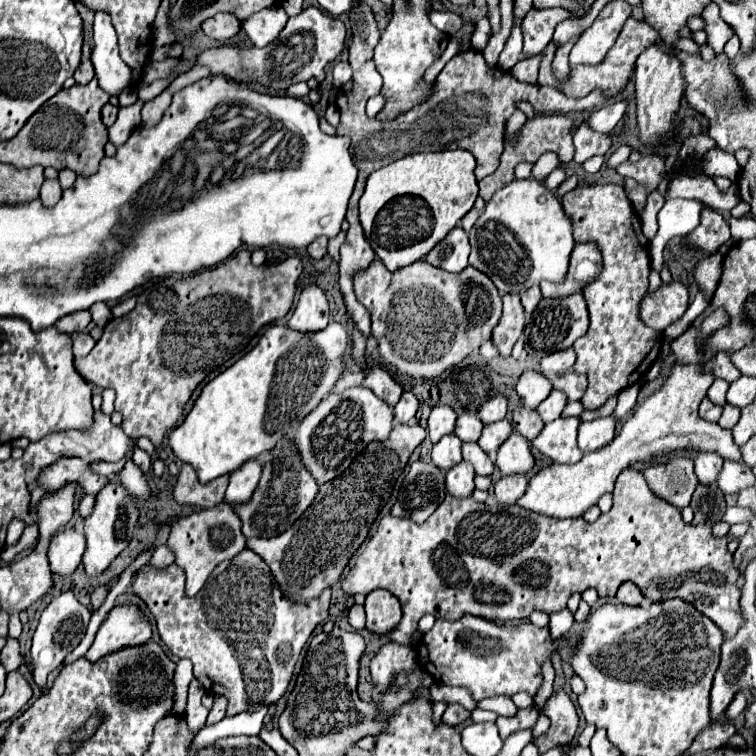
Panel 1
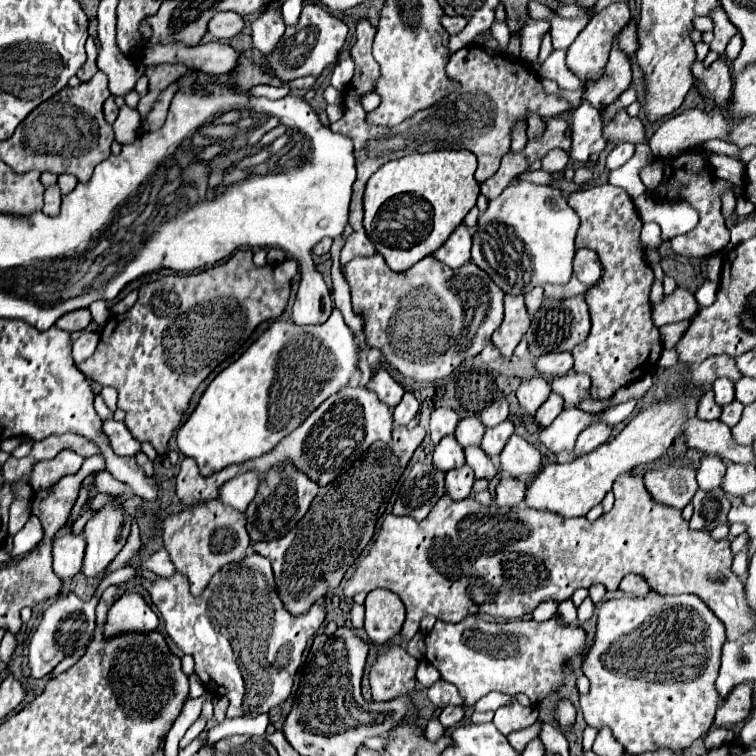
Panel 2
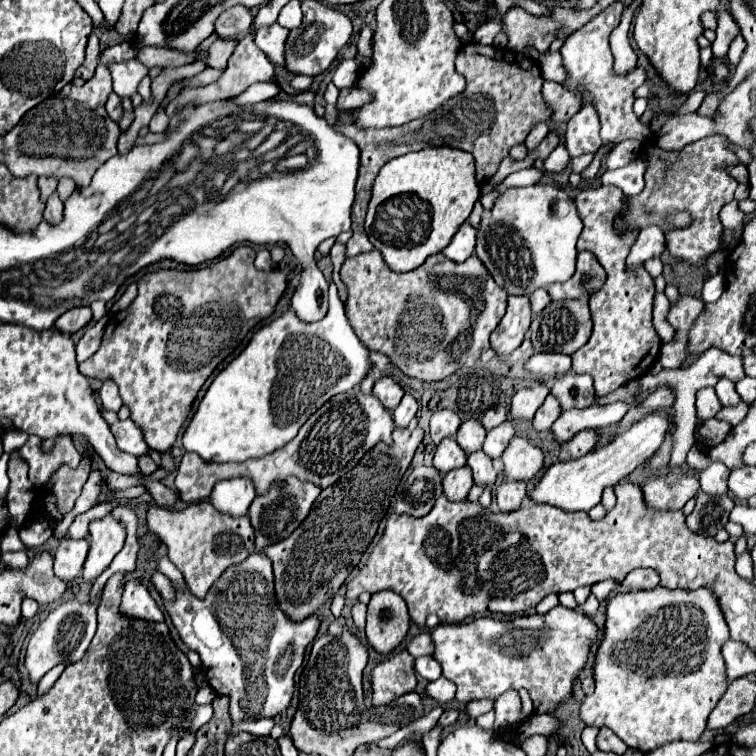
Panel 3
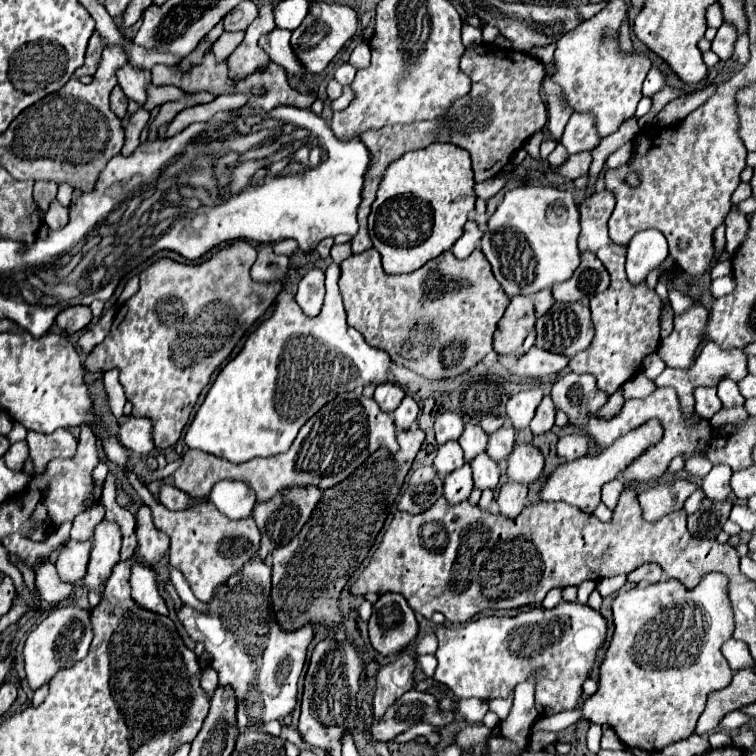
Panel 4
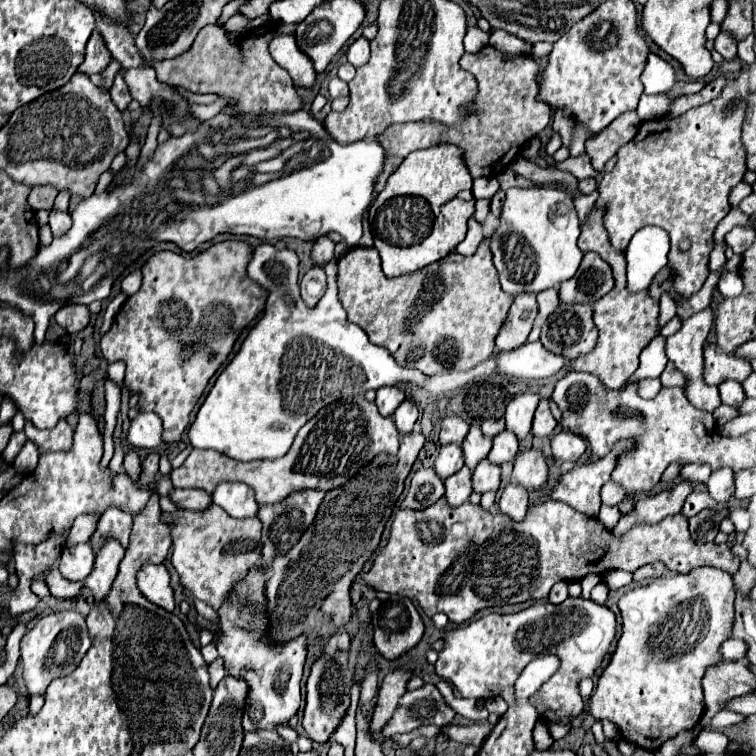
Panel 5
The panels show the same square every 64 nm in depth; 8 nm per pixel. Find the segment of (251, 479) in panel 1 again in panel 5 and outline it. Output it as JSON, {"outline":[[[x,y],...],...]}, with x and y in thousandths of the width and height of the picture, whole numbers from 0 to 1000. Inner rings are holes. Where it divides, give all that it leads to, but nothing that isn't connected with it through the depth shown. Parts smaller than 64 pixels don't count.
{"outline":[[[320,638],[291,640],[280,653],[280,661],[291,667],[304,683],[312,683],[312,685],[336,685],[344,672],[333,646],[328,646]]]}

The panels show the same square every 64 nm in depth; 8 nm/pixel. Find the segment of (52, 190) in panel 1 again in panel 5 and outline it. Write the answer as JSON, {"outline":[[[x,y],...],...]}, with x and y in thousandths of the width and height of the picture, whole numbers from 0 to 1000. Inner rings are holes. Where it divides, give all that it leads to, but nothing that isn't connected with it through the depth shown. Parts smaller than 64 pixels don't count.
{"outline":[[[66,278],[66,302],[71,312],[85,312],[95,299],[95,288],[90,280],[77,280],[77,278]]]}

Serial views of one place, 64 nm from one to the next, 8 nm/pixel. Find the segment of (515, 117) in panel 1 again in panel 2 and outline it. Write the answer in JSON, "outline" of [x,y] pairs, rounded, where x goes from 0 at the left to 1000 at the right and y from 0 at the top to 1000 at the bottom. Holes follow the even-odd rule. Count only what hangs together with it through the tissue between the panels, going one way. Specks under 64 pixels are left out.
{"outline":[[[685,159],[685,161],[677,169],[677,188],[676,188],[676,200],[687,201],[697,190],[698,184],[696,179],[697,161],[694,159]]]}

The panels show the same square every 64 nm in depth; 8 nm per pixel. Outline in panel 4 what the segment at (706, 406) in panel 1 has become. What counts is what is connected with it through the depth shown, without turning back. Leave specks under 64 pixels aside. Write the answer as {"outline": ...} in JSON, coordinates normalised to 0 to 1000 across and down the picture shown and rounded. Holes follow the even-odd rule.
{"outline":[[[931,511],[918,513],[918,529],[921,529],[921,537],[918,537],[921,545],[931,553],[944,550],[955,540],[952,526],[947,524],[947,513],[931,513]]]}

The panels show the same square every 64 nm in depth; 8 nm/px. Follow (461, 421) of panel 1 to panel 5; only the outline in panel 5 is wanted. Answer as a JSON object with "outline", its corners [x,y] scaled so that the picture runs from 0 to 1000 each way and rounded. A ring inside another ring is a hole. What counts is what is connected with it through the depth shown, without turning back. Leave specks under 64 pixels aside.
{"outline":[[[624,563],[619,577],[614,579],[614,587],[611,587],[616,616],[622,622],[627,622],[632,616],[632,611],[646,603],[648,593],[651,593],[651,582],[646,582],[646,577],[638,577],[632,563]]]}

